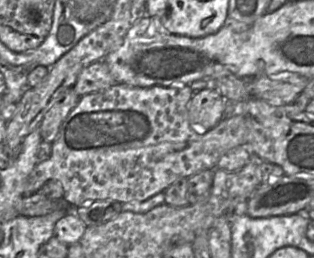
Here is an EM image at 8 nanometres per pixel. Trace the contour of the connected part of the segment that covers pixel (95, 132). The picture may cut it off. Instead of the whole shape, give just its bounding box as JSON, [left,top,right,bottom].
[25,84,248,209]

